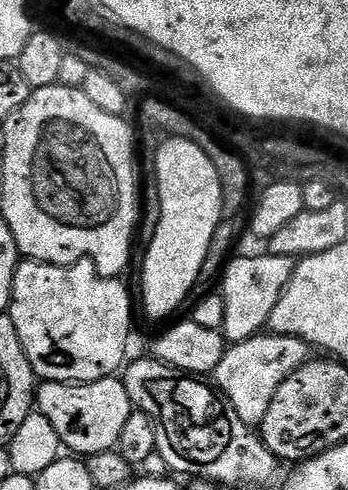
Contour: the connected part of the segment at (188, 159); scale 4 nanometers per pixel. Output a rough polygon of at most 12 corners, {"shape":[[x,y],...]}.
{"shape":[[189,139],[156,151],[160,220],[139,302],[171,320],[200,283],[224,215],[216,167]]}

